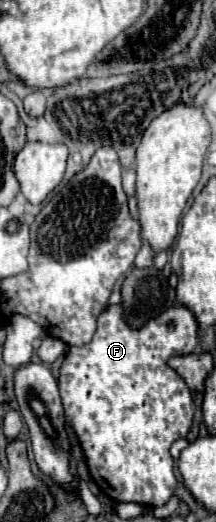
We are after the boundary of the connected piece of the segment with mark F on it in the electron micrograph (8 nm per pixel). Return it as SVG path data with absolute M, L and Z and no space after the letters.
M121 305L109 307L97 319L97 331L93 341L83 347L71 347L65 355L59 389L61 401L65 407L65 417L75 429L91 477L99 483L99 489L119 501L135 501L141 505L165 505L177 487L177 479L173 475L173 457L169 447L173 441L183 439L193 423L193 397L185 381L165 365L165 361L173 355L187 355L197 347L197 321L193 313L179 305L171 307L161 317L149 321L149 325L139 331L129 329L125 321L121 321Z

